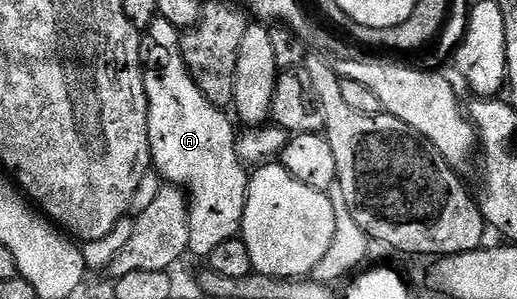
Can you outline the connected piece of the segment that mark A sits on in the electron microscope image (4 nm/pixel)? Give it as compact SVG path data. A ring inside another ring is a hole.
M155 18L142 41L142 63L144 86L148 98L148 142L150 162L153 171L163 176L167 185L175 185L184 190L189 201L190 247L191 253L208 258L220 242L235 239L241 233L242 219L246 209L246 189L248 187L247 165L239 159L239 137L234 134L227 113L218 108L196 86L192 74L184 66L182 57L182 37L180 30L172 22Z

